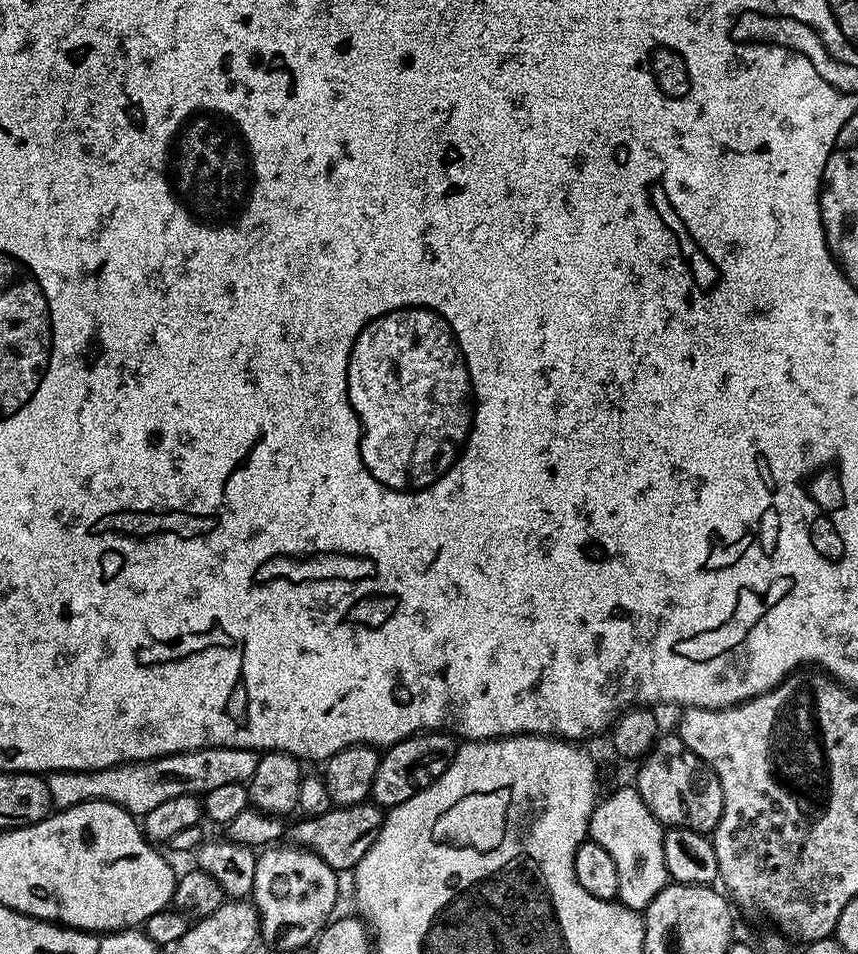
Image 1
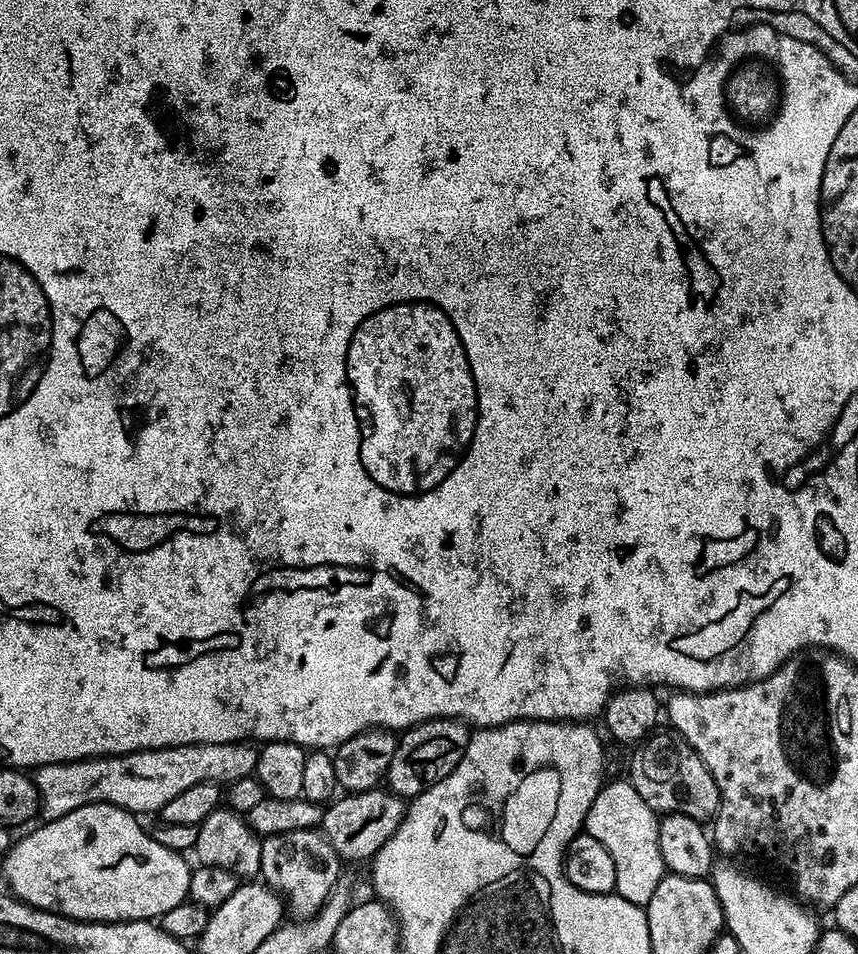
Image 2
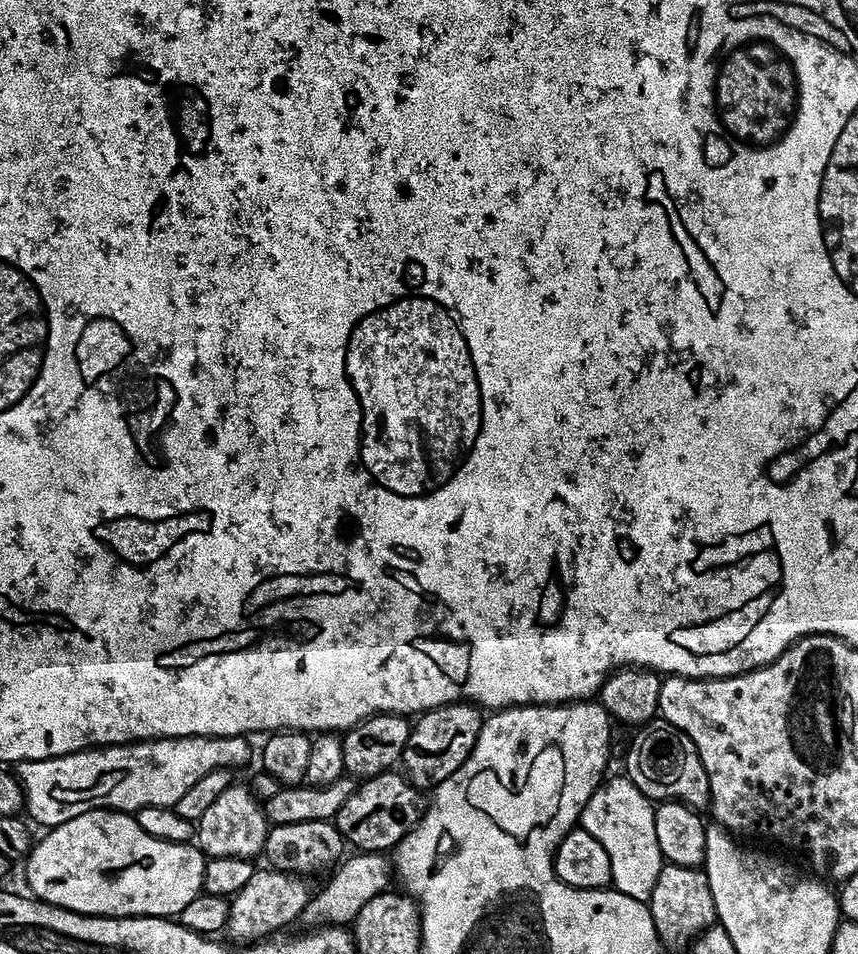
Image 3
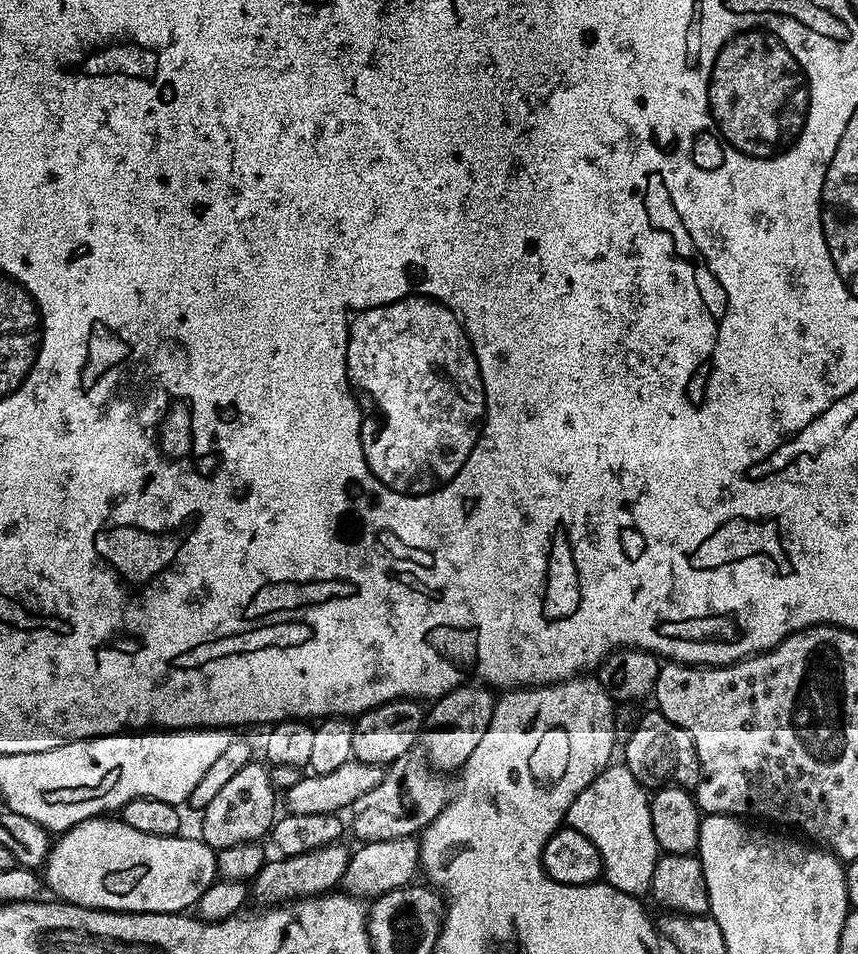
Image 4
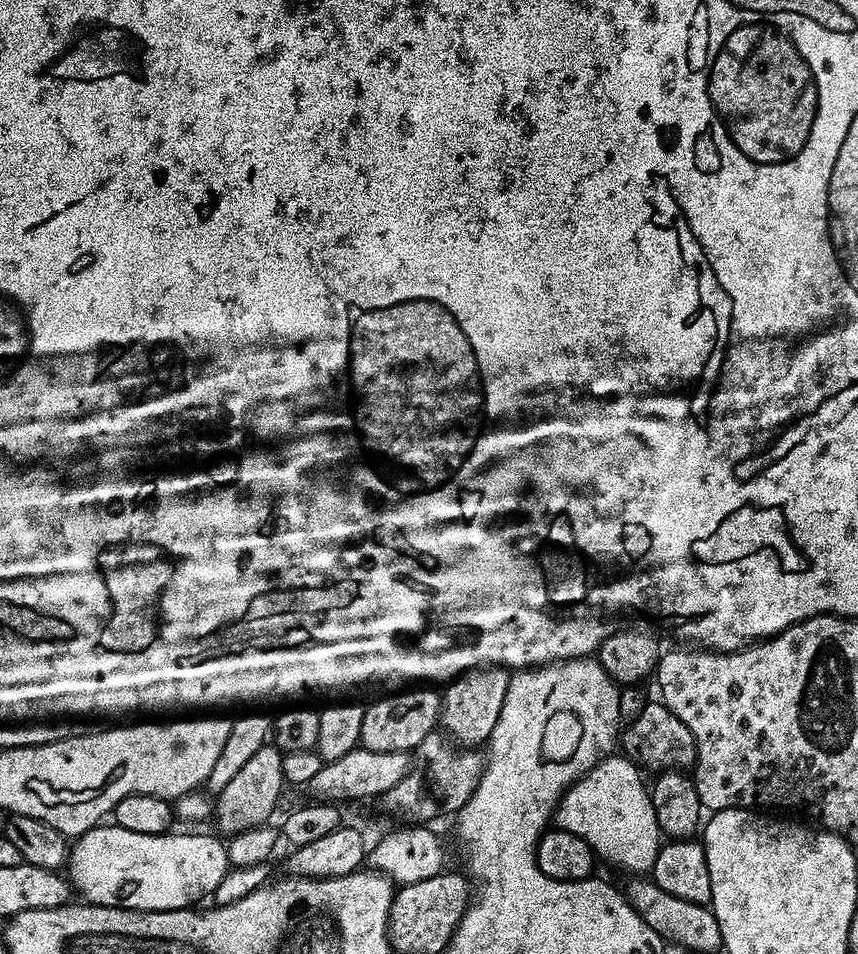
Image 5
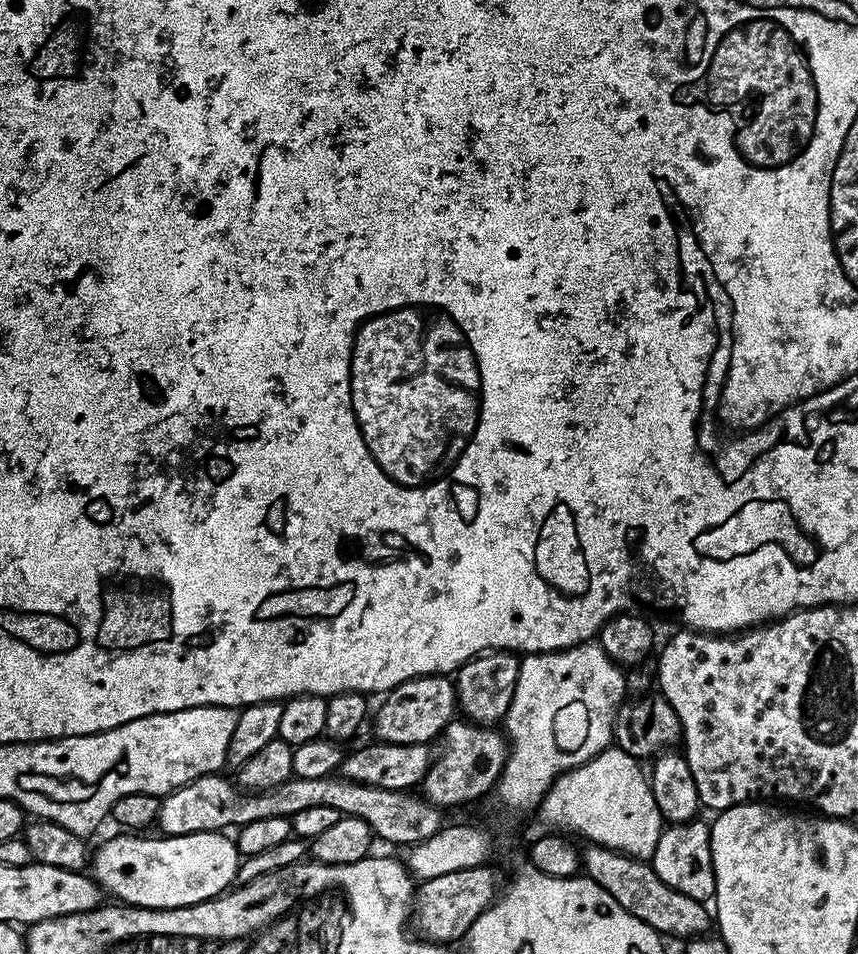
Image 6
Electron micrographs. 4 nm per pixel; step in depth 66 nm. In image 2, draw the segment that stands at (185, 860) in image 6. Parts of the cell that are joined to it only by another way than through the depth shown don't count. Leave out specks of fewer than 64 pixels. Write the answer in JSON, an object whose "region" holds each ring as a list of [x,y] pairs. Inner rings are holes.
{"region":[[[87,804],[78,810],[70,810],[70,814],[62,814],[62,818],[48,820],[41,828],[28,832],[24,837],[17,839],[12,849],[2,857],[4,864],[4,876],[8,879],[11,895],[24,904],[35,908],[41,908],[47,912],[56,912],[59,916],[68,916],[71,920],[87,920],[89,922],[103,922],[105,924],[119,924],[122,920],[150,920],[165,916],[174,906],[185,903],[188,900],[190,890],[190,878],[192,877],[193,865],[187,864],[185,858],[179,851],[167,849],[161,842],[155,840],[153,833],[139,824],[137,817],[125,808],[119,808],[113,804]]]}

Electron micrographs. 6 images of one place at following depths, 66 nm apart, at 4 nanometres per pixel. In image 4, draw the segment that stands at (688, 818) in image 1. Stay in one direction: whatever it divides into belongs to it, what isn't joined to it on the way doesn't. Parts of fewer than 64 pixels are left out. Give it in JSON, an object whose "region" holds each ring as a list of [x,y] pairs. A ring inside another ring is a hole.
{"region":[[[651,710],[636,724],[636,729],[628,736],[628,745],[624,748],[623,763],[638,778],[638,782],[645,786],[668,786],[678,788],[695,789],[700,781],[700,763],[698,762],[698,750],[694,746],[694,738],[684,728],[679,728],[674,722],[666,719],[659,710]]]}

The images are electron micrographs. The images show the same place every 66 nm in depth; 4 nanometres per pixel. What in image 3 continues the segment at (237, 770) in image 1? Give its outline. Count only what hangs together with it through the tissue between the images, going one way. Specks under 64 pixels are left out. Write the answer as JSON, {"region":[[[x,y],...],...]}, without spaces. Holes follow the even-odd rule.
{"region":[[[179,736],[169,740],[141,740],[138,744],[113,744],[110,748],[85,748],[82,752],[71,752],[58,758],[24,760],[22,763],[15,765],[14,772],[24,788],[24,808],[26,812],[29,812],[38,823],[44,824],[45,829],[49,829],[62,822],[70,822],[70,818],[78,818],[78,814],[86,814],[95,808],[111,808],[114,812],[127,812],[129,814],[135,814],[140,808],[144,807],[171,809],[178,802],[178,798],[182,798],[182,794],[186,794],[186,790],[190,790],[190,786],[194,786],[194,782],[198,782],[198,778],[210,774],[215,768],[236,770],[239,764],[246,763],[248,760],[248,743],[250,743],[250,740],[247,736]]]}

